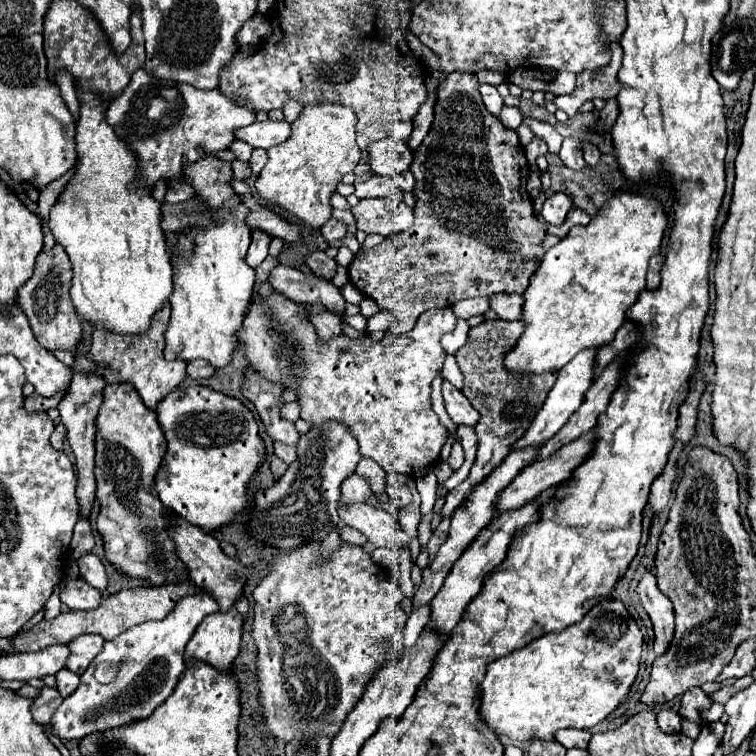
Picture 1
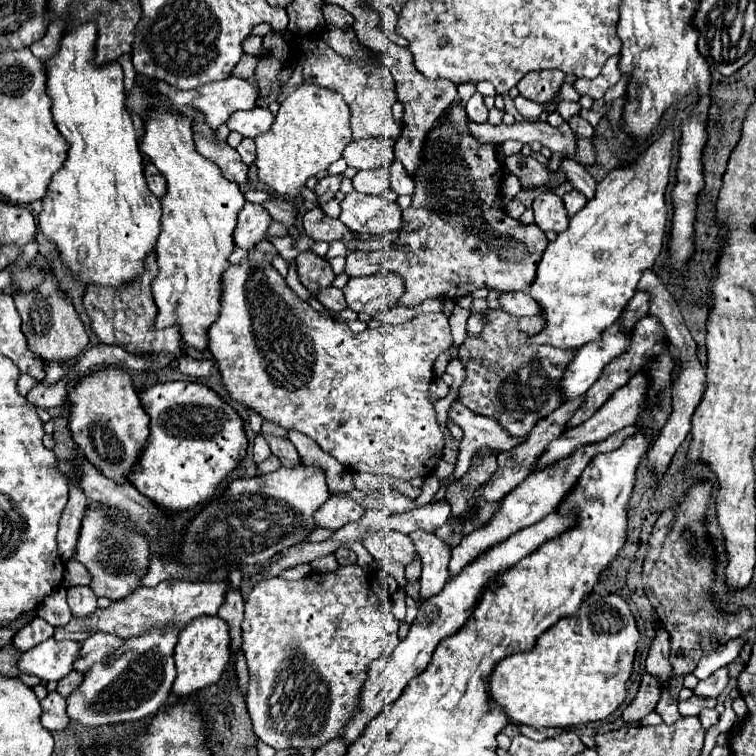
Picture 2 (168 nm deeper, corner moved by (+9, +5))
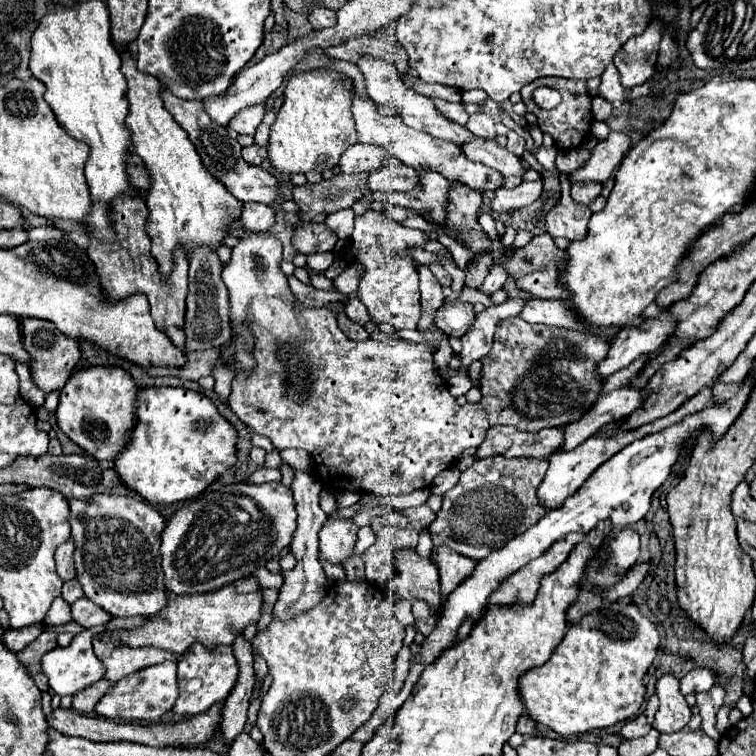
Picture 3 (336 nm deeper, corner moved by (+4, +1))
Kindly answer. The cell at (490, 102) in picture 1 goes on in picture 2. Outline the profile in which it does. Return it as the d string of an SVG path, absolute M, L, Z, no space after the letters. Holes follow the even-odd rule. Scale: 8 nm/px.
M474 93L468 99L468 103L466 103L466 117L472 119L474 123L484 123L488 119L488 109L482 103L482 95L480 93Z

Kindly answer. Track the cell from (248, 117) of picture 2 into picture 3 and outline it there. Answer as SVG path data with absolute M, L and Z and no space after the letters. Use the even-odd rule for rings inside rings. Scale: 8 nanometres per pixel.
M253 105L253 107L247 107L243 111L239 111L231 121L229 121L229 127L235 129L237 133L241 135L255 135L259 123L263 121L263 105Z

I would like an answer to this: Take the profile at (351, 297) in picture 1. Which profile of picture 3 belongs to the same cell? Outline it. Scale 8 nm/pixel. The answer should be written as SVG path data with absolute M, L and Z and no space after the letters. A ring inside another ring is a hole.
M369 209L355 217L355 231L351 235L345 259L353 259L365 267L357 299L365 303L373 323L389 323L395 329L415 329L421 315L419 303L419 277L417 267L411 265L409 247L423 247L425 233L395 223L385 211Z

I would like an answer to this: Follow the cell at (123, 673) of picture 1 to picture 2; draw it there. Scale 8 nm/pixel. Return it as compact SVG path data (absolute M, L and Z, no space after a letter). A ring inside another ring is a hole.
M152 631L124 643L124 653L118 653L108 663L98 663L86 673L84 683L66 699L68 717L82 725L98 727L108 723L138 721L142 717L154 715L170 697L170 689L176 677L176 667L172 663L172 647L178 635L172 631Z

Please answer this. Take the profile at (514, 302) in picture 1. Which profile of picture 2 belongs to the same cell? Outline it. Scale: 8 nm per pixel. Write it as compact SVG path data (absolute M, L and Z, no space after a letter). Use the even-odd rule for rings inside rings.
M514 291L514 293L502 295L500 297L500 309L508 311L510 315L518 315L518 317L522 317L522 315L530 315L530 317L540 315L540 311L542 311L540 303L524 291Z

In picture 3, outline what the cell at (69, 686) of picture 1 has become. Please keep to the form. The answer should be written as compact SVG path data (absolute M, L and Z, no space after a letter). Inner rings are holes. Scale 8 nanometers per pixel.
M101 679L93 685L89 685L85 691L79 691L75 697L73 697L73 709L79 711L79 713L91 713L95 703L105 695L105 691L111 687L111 683L107 679Z

